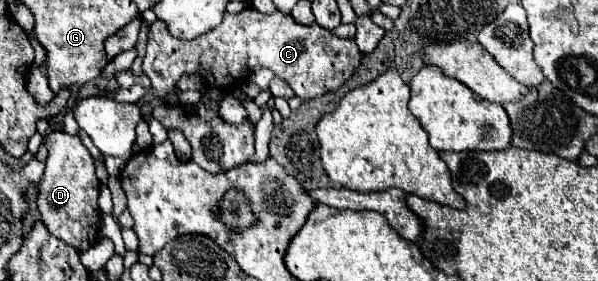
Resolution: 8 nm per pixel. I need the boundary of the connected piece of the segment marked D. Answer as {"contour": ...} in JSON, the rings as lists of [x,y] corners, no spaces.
{"contour":[[[54,131],[46,137],[46,173],[44,181],[38,185],[38,209],[42,221],[50,233],[54,233],[64,243],[78,251],[86,251],[96,243],[100,231],[102,213],[98,209],[98,187],[96,165],[88,149],[82,145],[78,135],[68,135],[66,131]]]}

